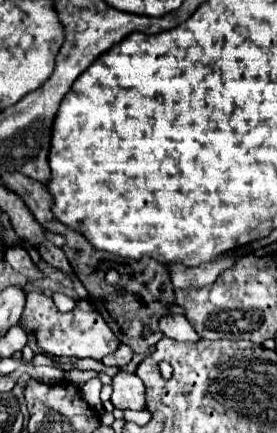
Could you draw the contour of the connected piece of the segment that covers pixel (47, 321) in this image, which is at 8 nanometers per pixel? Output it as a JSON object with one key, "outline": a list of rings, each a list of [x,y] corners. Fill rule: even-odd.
{"outline":[[[31,291],[27,293],[20,325],[29,329],[37,337],[37,345],[43,353],[53,355],[53,357],[77,357],[77,359],[91,357],[91,359],[101,361],[105,355],[115,351],[119,345],[115,333],[109,329],[109,325],[103,321],[97,309],[93,309],[93,305],[85,299],[81,299],[69,313],[61,313],[55,307],[51,297]]]}

